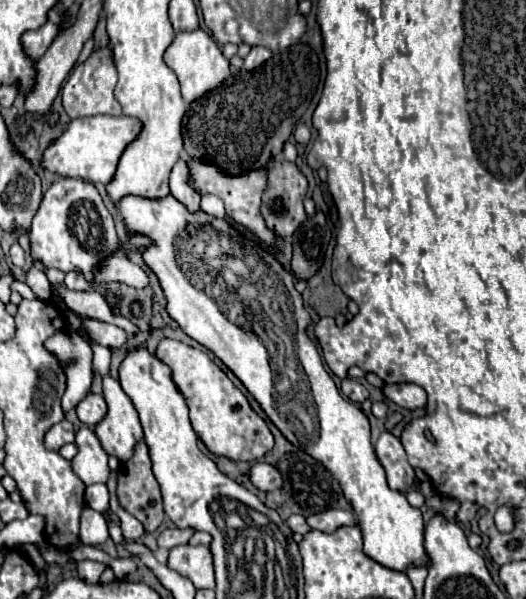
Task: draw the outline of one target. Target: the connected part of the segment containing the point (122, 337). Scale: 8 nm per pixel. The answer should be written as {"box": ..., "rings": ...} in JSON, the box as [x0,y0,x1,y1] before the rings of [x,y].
{"box":[84,320,128,348],"rings":[[[84,320],[84,328],[88,330],[90,338],[102,346],[108,346],[108,348],[120,348],[126,344],[128,340],[128,334],[114,326],[114,324],[108,324],[108,322],[102,322],[102,320]]]}

